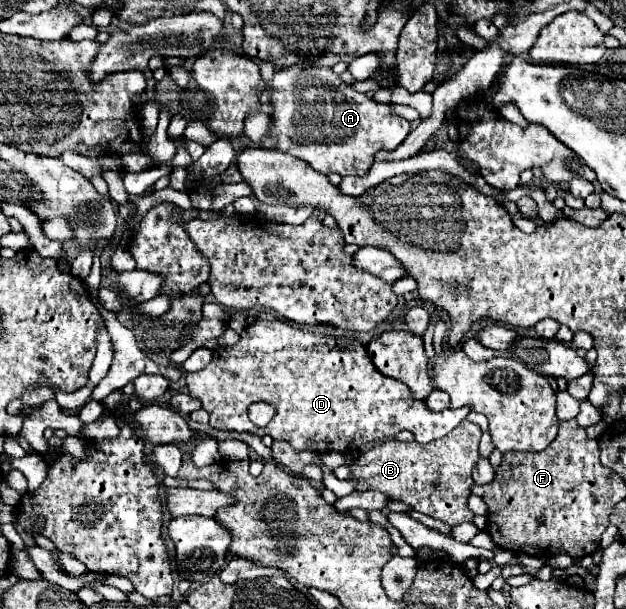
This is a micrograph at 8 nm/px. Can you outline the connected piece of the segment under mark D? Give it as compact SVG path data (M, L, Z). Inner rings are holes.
M258 311L254 325L242 331L240 343L232 347L216 347L212 351L212 361L196 371L186 375L188 391L192 397L202 401L202 409L210 413L210 425L222 431L252 431L256 435L270 435L278 441L288 441L296 451L314 451L314 453L344 453L352 455L368 443L392 439L398 431L410 431L418 443L430 443L448 435L458 423L462 423L472 407L430 411L424 401L412 399L410 389L390 377L384 377L376 371L368 353L362 345L350 343L350 347L340 347L334 337L320 337L302 327L292 327L284 321L270 319L266 311ZM256 401L276 405L274 419L264 427L256 427L248 419L248 407Z

